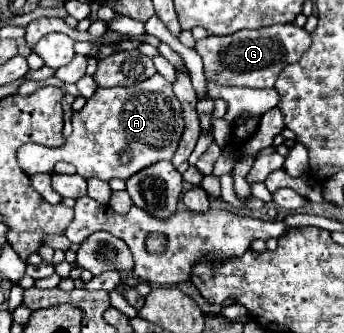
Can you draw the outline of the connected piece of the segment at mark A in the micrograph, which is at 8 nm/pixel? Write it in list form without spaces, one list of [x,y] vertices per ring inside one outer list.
[[[161,76],[135,84],[133,88],[99,88],[87,104],[73,112],[73,132],[61,148],[41,144],[25,144],[17,150],[19,166],[25,174],[51,172],[55,162],[71,162],[83,178],[111,178],[127,180],[149,164],[171,160],[183,136],[183,112],[179,100],[173,96],[173,86]]]

